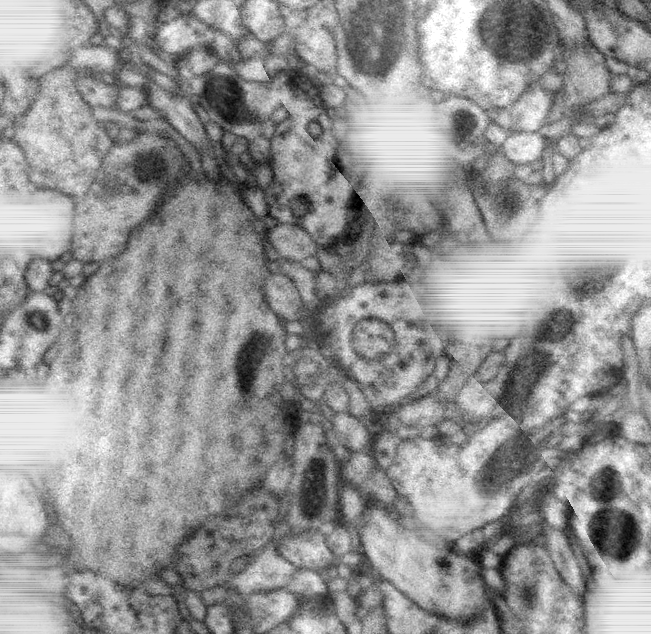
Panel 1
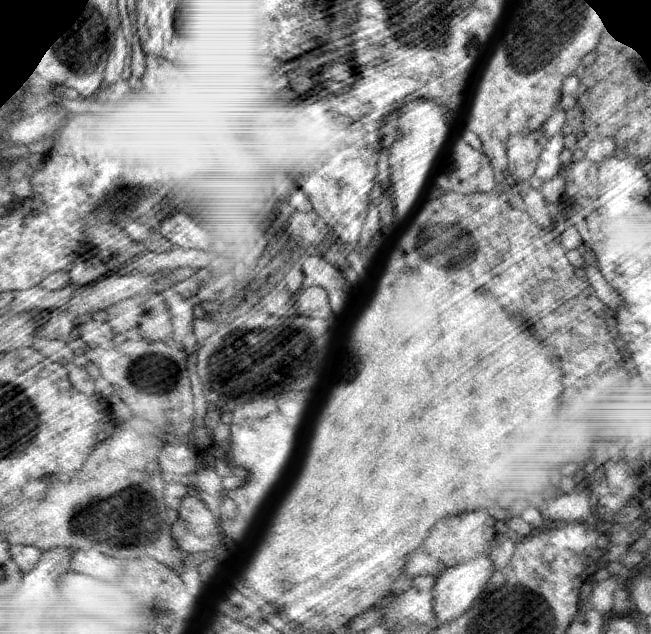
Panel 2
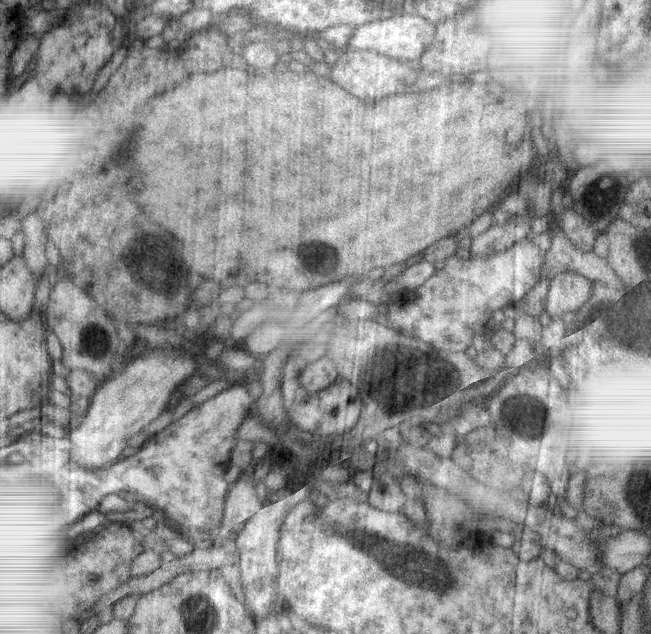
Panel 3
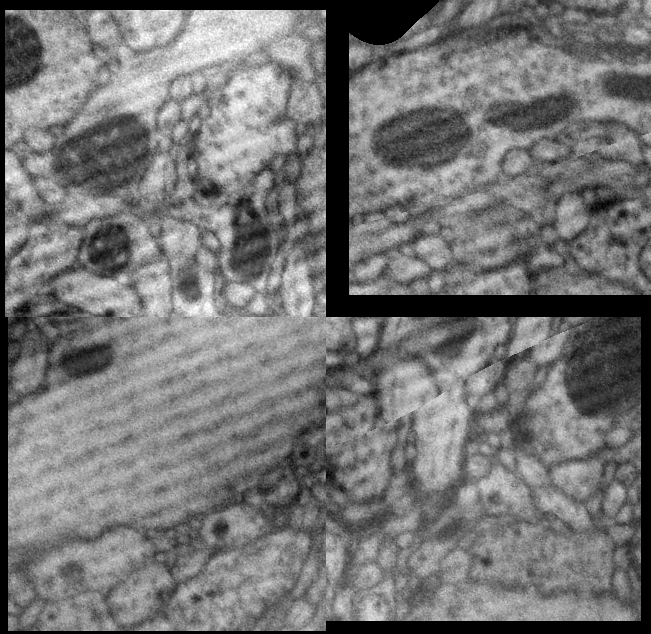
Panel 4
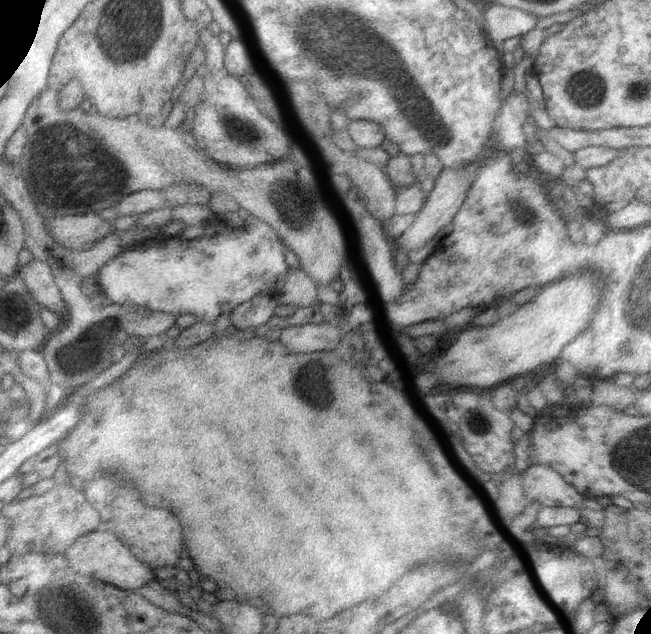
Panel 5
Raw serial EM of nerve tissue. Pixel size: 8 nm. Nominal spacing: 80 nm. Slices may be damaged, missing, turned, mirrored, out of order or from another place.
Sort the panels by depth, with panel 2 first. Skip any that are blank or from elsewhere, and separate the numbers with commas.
2, 3, 5, 4, 1

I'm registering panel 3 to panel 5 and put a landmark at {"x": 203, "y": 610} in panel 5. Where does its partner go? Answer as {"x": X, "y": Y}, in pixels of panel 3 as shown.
{"x": 290, "y": 44}

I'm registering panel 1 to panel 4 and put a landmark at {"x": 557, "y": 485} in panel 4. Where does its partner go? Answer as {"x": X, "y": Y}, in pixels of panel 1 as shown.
{"x": 268, "y": 588}

